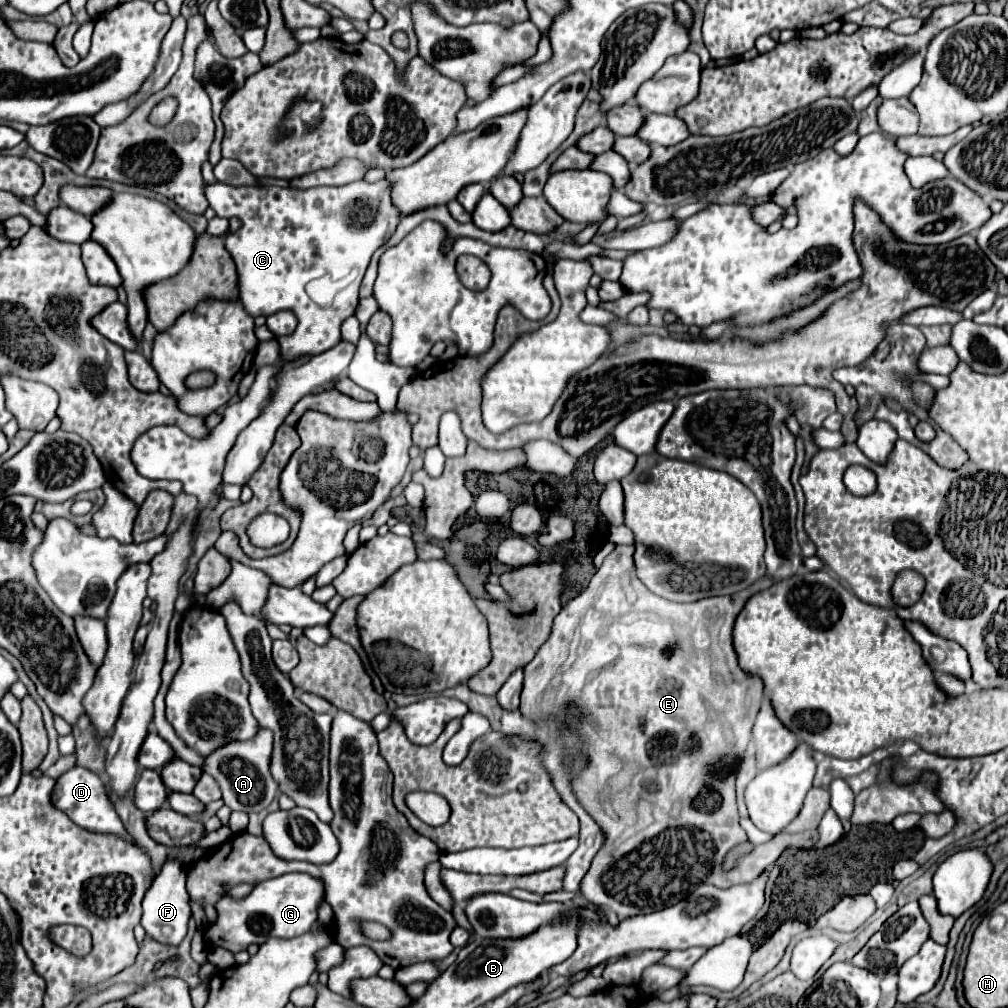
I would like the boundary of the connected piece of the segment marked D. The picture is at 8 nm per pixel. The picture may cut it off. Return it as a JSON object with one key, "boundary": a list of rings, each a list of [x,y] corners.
{"boundary":[[[72,767],[62,777],[58,777],[56,787],[54,787],[54,805],[58,809],[62,809],[76,825],[80,825],[86,831],[116,835],[116,837],[124,839],[126,843],[136,845],[136,841],[130,837],[130,833],[122,825],[104,781],[96,773],[92,773],[84,767]]]}

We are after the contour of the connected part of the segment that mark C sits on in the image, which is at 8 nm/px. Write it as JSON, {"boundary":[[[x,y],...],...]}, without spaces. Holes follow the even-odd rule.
{"boundary":[[[354,181],[342,187],[314,187],[314,189],[282,189],[282,187],[230,187],[230,185],[206,185],[206,197],[210,207],[216,211],[218,217],[238,217],[242,221],[242,227],[236,233],[230,233],[226,237],[226,249],[232,253],[234,263],[238,267],[238,287],[240,287],[240,299],[244,303],[244,309],[252,317],[268,317],[280,309],[290,309],[298,317],[298,327],[292,335],[280,337],[280,351],[284,361],[292,361],[298,355],[318,355],[334,345],[340,343],[340,325],[346,317],[354,315],[354,309],[358,305],[358,287],[362,283],[364,271],[370,263],[372,253],[386,243],[386,239],[394,233],[400,217],[398,209],[392,209],[390,205],[390,189],[386,181],[378,183],[366,183],[366,181]],[[356,269],[356,281],[352,281],[342,293],[338,293],[336,303],[332,307],[324,309],[316,305],[308,293],[306,285],[318,277],[330,275],[334,282],[347,278]]]}

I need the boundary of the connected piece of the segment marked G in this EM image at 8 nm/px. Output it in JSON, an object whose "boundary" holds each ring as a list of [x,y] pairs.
{"boundary":[[[286,873],[274,879],[266,879],[258,883],[250,895],[246,895],[240,901],[224,897],[222,903],[218,903],[218,921],[210,925],[204,933],[210,947],[224,947],[232,953],[244,951],[250,943],[264,943],[266,937],[280,937],[280,939],[292,939],[316,923],[318,905],[324,901],[324,883],[318,877],[310,877],[308,873]]]}

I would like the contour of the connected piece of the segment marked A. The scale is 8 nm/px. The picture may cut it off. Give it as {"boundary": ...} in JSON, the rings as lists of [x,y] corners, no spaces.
{"boundary":[[[260,729],[258,737],[254,737],[254,741],[234,741],[234,745],[224,745],[222,749],[218,749],[218,753],[212,753],[210,757],[206,757],[206,767],[204,771],[210,773],[220,789],[222,789],[222,797],[224,803],[232,809],[232,811],[246,811],[246,813],[256,813],[266,809],[272,799],[276,797],[276,785],[274,779],[270,777],[270,745],[272,745],[272,737],[268,733],[268,729]]]}

